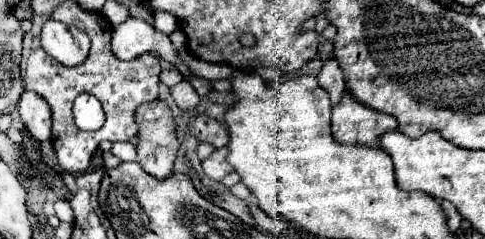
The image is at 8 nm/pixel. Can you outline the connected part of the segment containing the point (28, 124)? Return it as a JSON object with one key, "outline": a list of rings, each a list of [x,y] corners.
{"outline":[[[23,91],[18,103],[19,113],[25,128],[37,141],[51,139],[51,109],[43,97],[31,91]]]}

